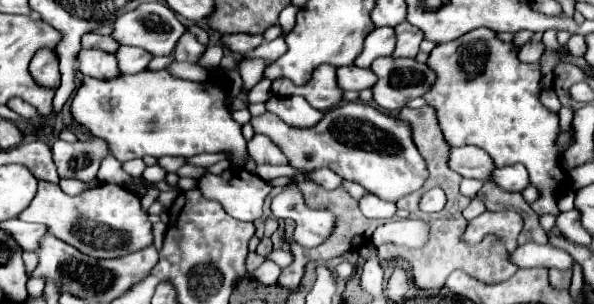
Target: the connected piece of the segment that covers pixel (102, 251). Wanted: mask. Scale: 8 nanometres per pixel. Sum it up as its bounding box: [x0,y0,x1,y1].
[18,179,152,259]

